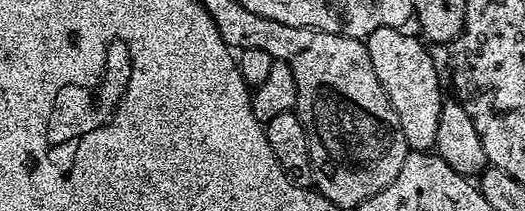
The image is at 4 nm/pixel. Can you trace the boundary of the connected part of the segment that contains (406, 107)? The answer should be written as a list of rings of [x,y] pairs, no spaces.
[[[398,26],[377,28],[377,32],[366,38],[365,45],[369,60],[373,60],[373,72],[377,72],[377,80],[381,80],[381,88],[385,88],[389,104],[393,104],[393,112],[397,112],[408,147],[411,150],[430,151],[437,140],[437,124],[441,121],[445,95],[439,83],[439,70],[426,50],[428,47],[407,32]]]

